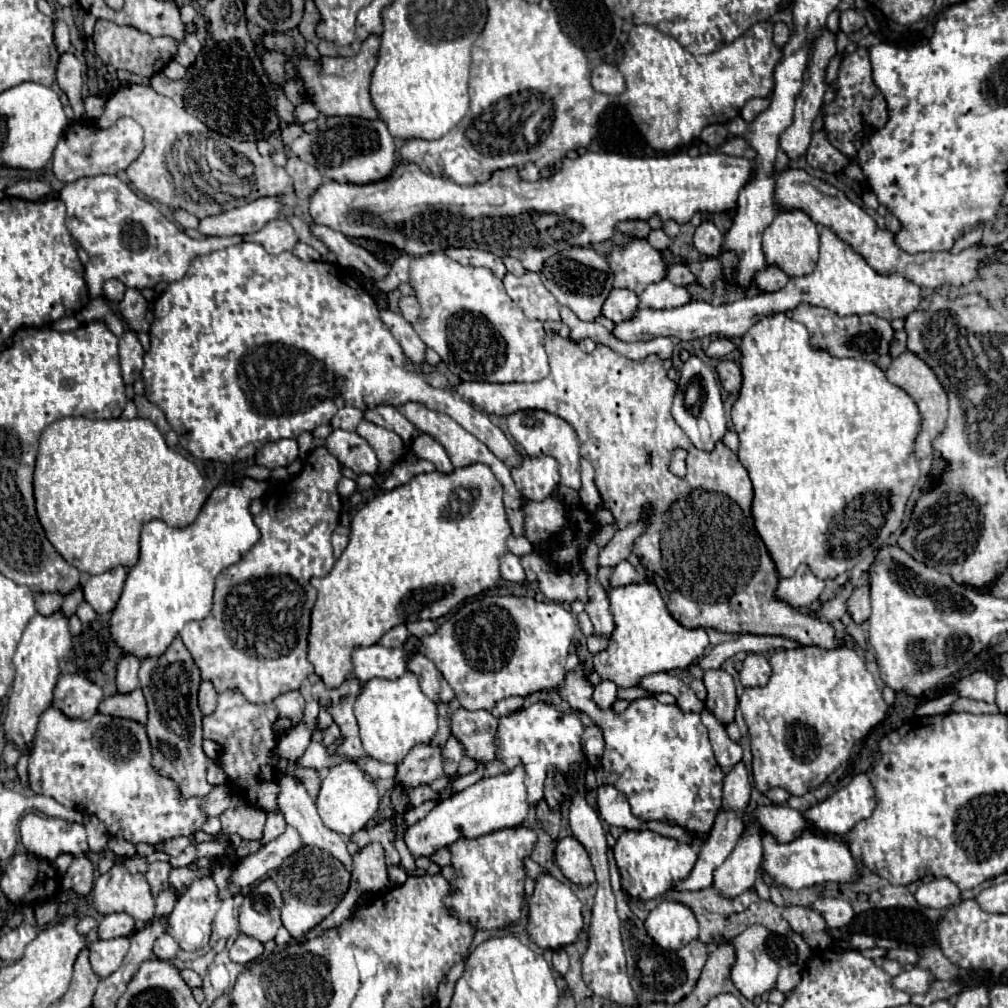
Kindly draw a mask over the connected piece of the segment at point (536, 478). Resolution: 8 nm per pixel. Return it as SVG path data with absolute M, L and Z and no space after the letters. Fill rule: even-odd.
M551 456L543 458L529 458L523 462L519 470L511 470L511 476L515 478L515 486L527 494L527 498L539 502L555 492L559 482L557 462Z

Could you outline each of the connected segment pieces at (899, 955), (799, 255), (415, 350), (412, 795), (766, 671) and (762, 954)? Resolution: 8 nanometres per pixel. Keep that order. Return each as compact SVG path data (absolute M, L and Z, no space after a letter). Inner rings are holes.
M891 950L889 954L887 954L891 960L897 960L897 962L901 962L901 964L911 964L911 966L915 966L919 960L921 960L921 954L919 952L915 952L915 950Z
M801 210L777 212L771 226L763 232L763 254L769 266L779 266L789 278L807 276L819 258L819 232L817 224Z
M381 310L381 320L391 330L393 338L399 342L399 346L403 348L405 356L411 362L417 364L417 362L425 360L425 344L423 344L423 340L417 336L413 326L401 314L395 314L391 310Z
M417 786L415 790L409 790L407 796L409 796L409 808L417 808L417 806L421 806L425 800L429 800L429 798L433 796L433 792L431 792L429 786Z
M747 654L743 660L743 668L739 672L739 680L745 688L751 686L765 686L771 676L771 666L767 662L767 656L763 654Z
M753 924L753 926L747 926L741 934L733 936L731 940L723 940L723 938L713 938L713 944L723 944L723 942L729 942L733 944L735 948L735 964L731 968L731 980L735 984L735 988L747 998L747 1000L753 1000L755 996L761 996L765 994L767 990L773 988L775 980L777 980L777 974L779 974L779 964L767 956L767 950L765 950L765 940L771 932L765 928L765 926L759 926L759 924Z

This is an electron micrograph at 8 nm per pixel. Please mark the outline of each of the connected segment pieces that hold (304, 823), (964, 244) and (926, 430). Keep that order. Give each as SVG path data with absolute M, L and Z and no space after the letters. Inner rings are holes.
M289 774L279 776L279 786L281 786L279 808L281 808L281 812L283 812L285 822L291 824L291 826L295 826L295 828L299 830L299 834L301 834L301 838L303 838L305 844L309 844L309 846L319 846L321 850L327 850L329 854L333 854L335 858L339 858L339 860L343 862L343 866L347 866L347 870L351 870L351 854L347 852L347 840L345 840L341 834L329 830L329 828L323 824L323 820L321 820L319 814L317 814L317 806L315 806L315 802L311 800L311 796L307 794L305 786L303 786L295 776L289 776Z
M979 224L975 230L965 232L965 234L963 234L955 244L953 244L951 252L953 252L953 254L957 254L957 252L961 252L961 250L965 250L965 248L973 246L973 244L977 244L977 242L982 238L983 231L981 230L983 230L983 225Z
M903 352L901 356L897 356L891 366L887 368L887 378L889 382L893 382L895 386L903 388L917 404L919 412L921 412L921 418L923 418L923 426L921 426L921 434L917 438L917 446L915 446L915 454L917 458L925 458L933 452L933 440L945 430L945 422L947 422L947 408L949 408L949 402L947 402L947 394L937 378L937 374L913 352Z

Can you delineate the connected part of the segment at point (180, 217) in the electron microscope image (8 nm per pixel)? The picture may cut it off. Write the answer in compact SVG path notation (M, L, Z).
M173 210L173 216L175 216L175 222L179 222L185 230L197 230L199 228L199 218L195 218L193 214L185 212L185 210Z

